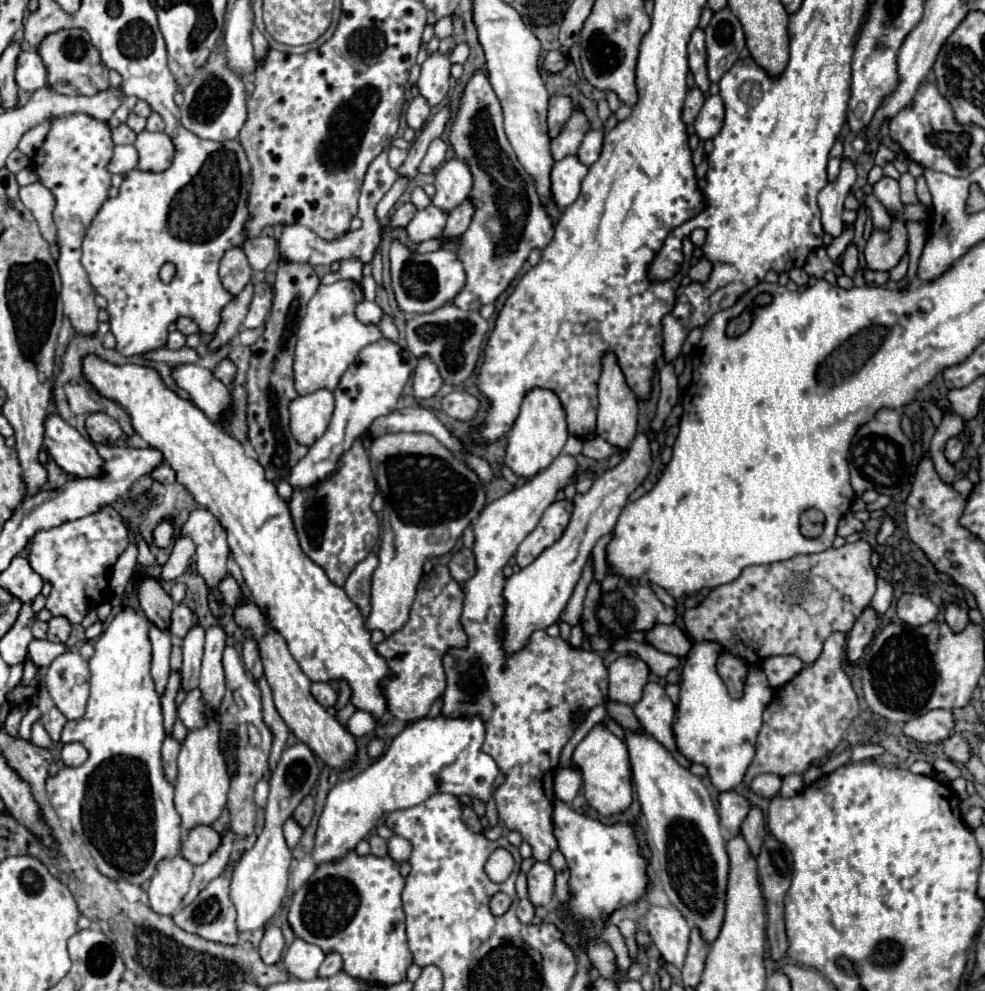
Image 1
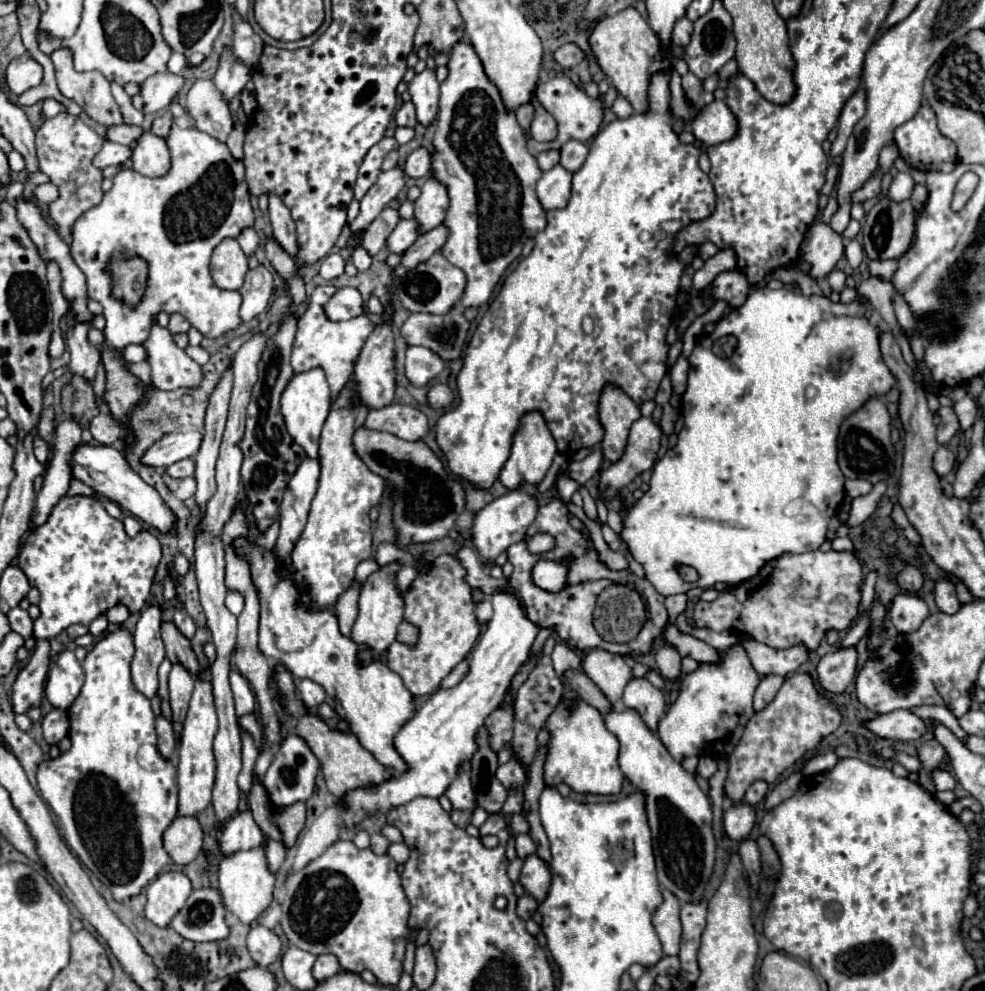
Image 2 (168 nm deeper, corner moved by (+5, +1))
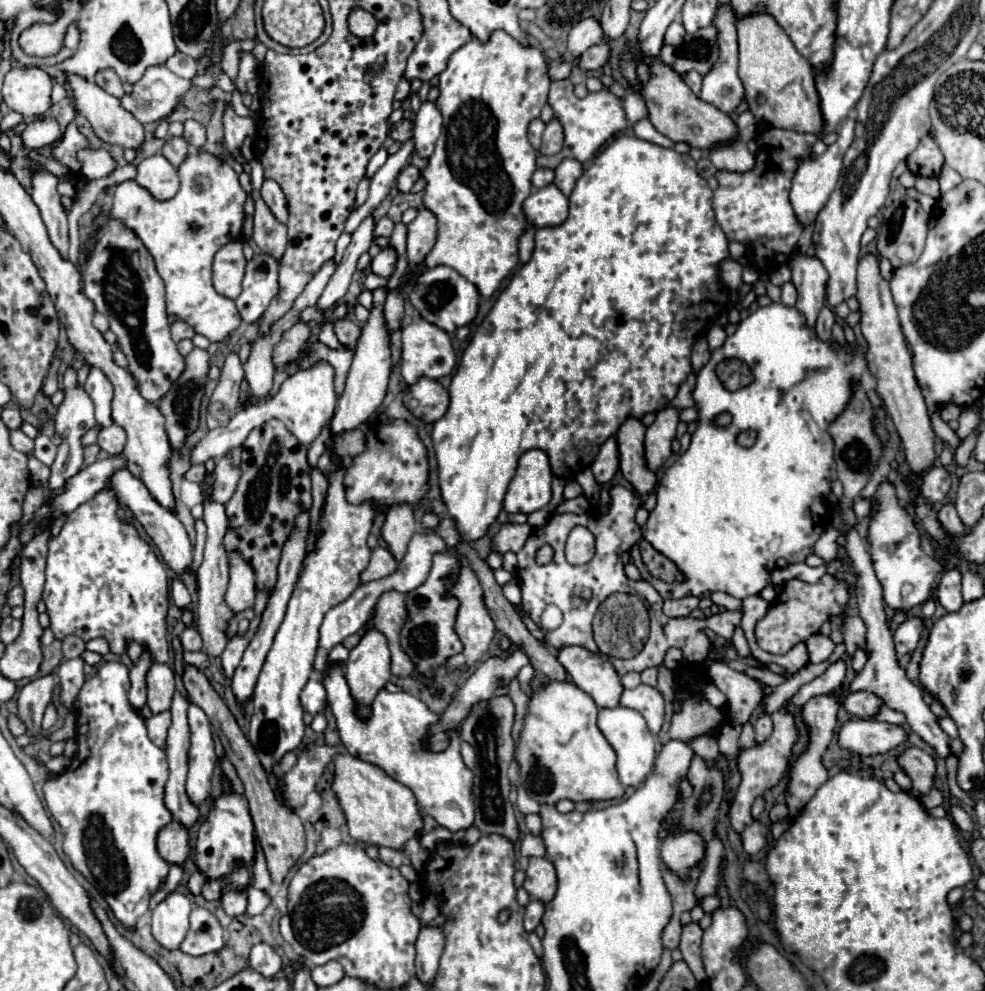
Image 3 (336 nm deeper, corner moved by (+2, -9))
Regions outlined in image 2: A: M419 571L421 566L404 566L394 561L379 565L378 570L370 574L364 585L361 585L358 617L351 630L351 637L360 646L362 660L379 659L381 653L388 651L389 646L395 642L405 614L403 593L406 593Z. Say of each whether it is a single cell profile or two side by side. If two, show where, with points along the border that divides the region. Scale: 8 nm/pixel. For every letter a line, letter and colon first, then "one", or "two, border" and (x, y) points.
A: two, border (402, 565), (395, 574), (395, 582), (402, 593)

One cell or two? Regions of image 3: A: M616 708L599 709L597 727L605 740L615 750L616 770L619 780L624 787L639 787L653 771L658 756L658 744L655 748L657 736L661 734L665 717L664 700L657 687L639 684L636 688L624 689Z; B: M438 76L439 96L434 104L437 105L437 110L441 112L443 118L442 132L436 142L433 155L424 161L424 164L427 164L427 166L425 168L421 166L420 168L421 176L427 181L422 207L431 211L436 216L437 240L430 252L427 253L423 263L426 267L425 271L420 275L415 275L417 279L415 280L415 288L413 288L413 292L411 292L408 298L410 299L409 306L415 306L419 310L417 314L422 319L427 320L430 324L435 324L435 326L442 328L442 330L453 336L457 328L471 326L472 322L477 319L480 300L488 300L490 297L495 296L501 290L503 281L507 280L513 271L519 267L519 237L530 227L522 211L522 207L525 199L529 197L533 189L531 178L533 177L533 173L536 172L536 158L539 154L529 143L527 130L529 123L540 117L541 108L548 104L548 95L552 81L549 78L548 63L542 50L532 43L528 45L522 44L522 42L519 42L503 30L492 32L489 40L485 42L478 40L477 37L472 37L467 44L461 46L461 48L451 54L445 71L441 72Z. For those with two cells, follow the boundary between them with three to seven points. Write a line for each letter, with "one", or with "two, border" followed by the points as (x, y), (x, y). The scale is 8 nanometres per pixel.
A: two, border (620, 705), (631, 707), (637, 711), (645, 720), (650, 733), (656, 738)
B: two, border (426, 268), (439, 264), (449, 265), (467, 279), (482, 298)

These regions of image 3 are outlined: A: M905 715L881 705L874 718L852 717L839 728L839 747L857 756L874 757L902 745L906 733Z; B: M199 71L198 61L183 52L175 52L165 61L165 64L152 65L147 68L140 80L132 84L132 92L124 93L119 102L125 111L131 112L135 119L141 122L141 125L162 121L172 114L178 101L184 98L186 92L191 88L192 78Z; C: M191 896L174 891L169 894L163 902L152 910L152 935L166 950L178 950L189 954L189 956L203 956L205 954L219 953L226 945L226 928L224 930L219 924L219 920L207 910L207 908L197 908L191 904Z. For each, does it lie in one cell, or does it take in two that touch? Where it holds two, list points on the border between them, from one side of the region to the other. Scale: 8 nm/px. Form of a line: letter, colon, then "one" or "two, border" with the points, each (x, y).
A: two, border (874, 718), (889, 723), (904, 726)
B: two, border (164, 65), (177, 74), (190, 81)
C: two, border (193, 905), (189, 913), (189, 927), (179, 944), (180, 948)

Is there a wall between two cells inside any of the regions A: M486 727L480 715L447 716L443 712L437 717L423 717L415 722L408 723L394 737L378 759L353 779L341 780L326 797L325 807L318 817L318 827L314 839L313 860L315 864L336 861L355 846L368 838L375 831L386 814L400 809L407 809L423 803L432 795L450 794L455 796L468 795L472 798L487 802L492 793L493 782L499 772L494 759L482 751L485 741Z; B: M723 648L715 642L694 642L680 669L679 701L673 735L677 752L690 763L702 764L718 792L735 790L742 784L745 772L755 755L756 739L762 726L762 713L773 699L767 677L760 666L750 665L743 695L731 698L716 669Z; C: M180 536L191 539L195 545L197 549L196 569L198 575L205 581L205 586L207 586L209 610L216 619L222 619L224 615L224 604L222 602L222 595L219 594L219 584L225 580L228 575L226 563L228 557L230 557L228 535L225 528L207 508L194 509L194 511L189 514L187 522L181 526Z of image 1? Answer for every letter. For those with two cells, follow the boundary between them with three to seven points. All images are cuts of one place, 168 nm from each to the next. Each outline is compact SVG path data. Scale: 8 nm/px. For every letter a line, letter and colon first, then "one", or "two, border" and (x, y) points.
A: one
B: one
C: one

